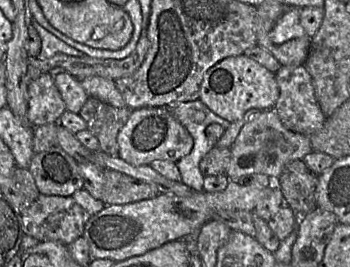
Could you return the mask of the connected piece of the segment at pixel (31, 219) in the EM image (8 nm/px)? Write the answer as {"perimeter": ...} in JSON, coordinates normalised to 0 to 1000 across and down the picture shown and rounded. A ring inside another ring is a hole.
{"perimeter":[[[240,708],[200,734],[140,734],[114,723],[77,783],[54,783],[63,861],[71,880],[114,906],[154,903],[194,921],[237,884],[249,828],[300,772],[306,768],[291,749],[271,745]]]}

